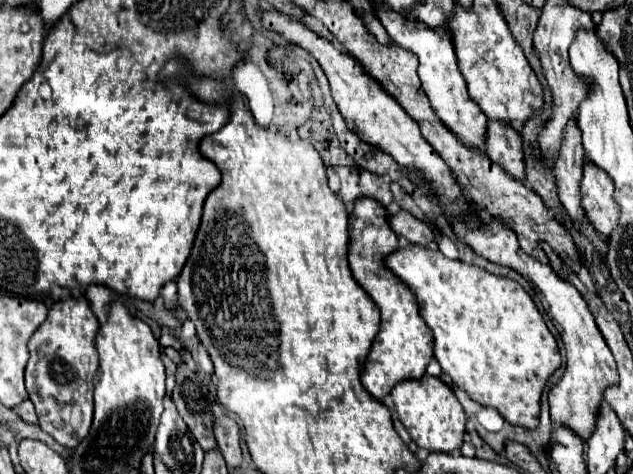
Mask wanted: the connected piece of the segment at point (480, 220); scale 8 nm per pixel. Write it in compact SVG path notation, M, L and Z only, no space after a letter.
M468 201L468 205L470 205L468 211L464 211L462 215L448 217L456 239L468 245L476 255L482 255L488 261L512 267L522 277L530 279L530 283L540 291L542 307L552 319L554 327L558 329L564 341L564 347L566 347L564 375L550 389L550 417L554 423L564 423L572 427L576 435L586 439L592 433L592 423L596 419L596 407L600 405L604 387L608 387L608 383L616 383L616 363L612 363L612 353L594 323L586 301L582 299L580 291L572 283L568 283L558 273L554 273L550 263L542 263L540 259L524 253L518 245L516 233L500 217L488 217L472 201Z

